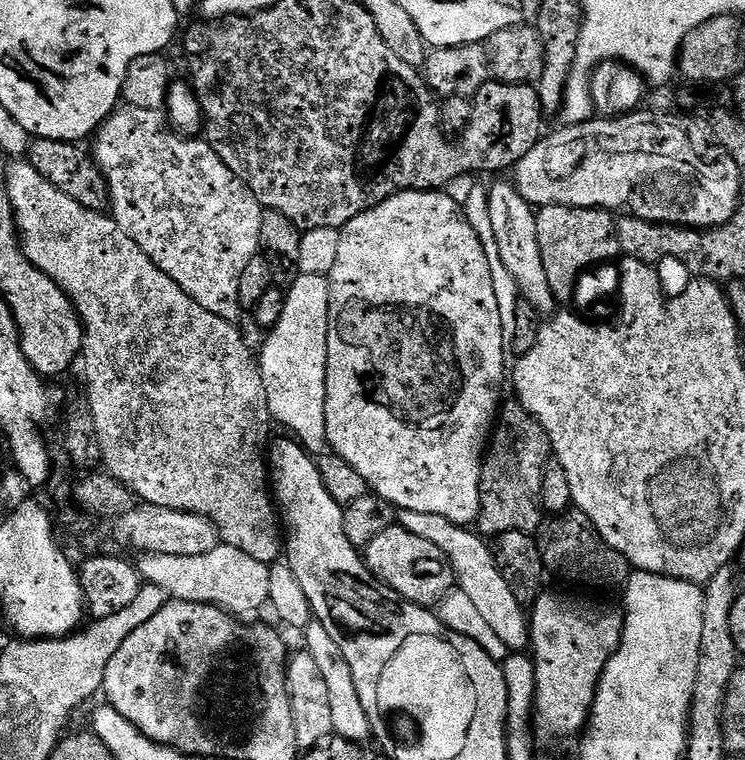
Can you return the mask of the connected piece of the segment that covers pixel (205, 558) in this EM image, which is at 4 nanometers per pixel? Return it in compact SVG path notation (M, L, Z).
M225 543L210 550L210 554L194 554L194 558L178 558L174 554L144 554L139 557L138 567L147 583L158 586L177 600L216 604L233 614L256 612L268 604L269 565Z

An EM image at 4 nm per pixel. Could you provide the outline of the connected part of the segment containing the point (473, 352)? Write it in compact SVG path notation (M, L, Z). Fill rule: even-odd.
M429 190L426 192L400 192L396 196L386 198L378 206L358 214L346 227L340 229L340 241L338 242L338 258L334 262L334 270L328 272L328 357L326 358L326 438L327 447L337 456L346 458L362 478L366 478L369 489L375 495L386 498L393 508L400 512L414 510L418 514L438 514L438 518L446 518L455 524L472 526L480 519L480 475L484 465L484 453L490 443L493 427L498 419L498 413L502 407L500 391L506 388L506 368L504 372L504 352L506 354L506 341L502 334L502 314L498 314L498 297L494 294L494 278L490 278L490 262L486 262L486 250L482 250L482 242L478 234L474 234L474 226L470 226L461 201L455 200L444 190Z

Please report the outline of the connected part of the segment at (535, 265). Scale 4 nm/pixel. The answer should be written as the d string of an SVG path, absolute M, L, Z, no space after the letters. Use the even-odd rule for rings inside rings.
M500 180L497 182L493 188L489 187L487 189L488 194L488 213L490 214L490 224L494 226L494 242L498 242L498 254L502 254L502 262L506 265L506 270L510 270L510 274L514 277L514 282L518 286L521 297L534 308L536 312L539 313L541 317L548 318L557 311L558 302L554 298L554 294L550 290L550 281L546 279L546 266L542 266L542 250L538 246L538 226L536 225L536 213L537 209L533 205L526 202L526 198L522 198L522 194L516 189L515 183L508 182L506 184L504 181Z

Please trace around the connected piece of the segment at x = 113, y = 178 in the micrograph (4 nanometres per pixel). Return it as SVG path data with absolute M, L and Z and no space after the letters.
M138 106L117 107L116 111L100 126L95 140L94 159L96 165L100 167L100 173L106 177L108 182L110 215L116 225L130 238L134 238L134 242L138 242L140 249L163 272L170 274L170 278L174 278L174 282L178 282L178 286L182 286L182 290L186 290L186 294L190 294L190 298L194 298L194 302L198 302L198 306L206 306L206 310L210 310L210 314L218 314L233 322L239 321L242 309L238 298L238 282L242 282L242 273L246 271L246 265L249 264L250 258L254 258L260 252L262 214L265 209L261 208L256 200L256 195L232 173L230 166L226 166L226 162L222 162L222 158L218 158L218 154L209 146L207 140L180 135L175 128L169 125L167 115L161 110L142 110Z

